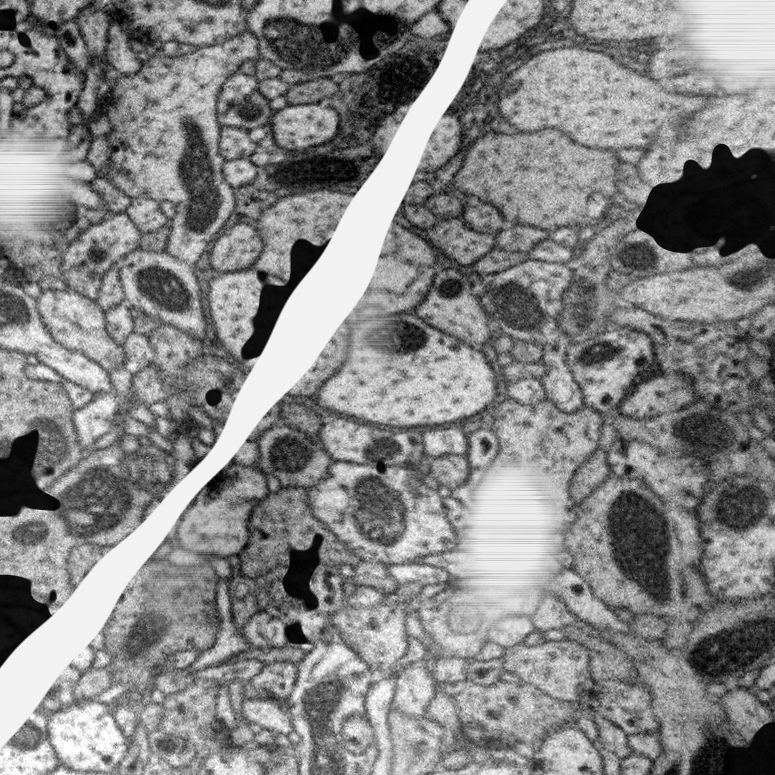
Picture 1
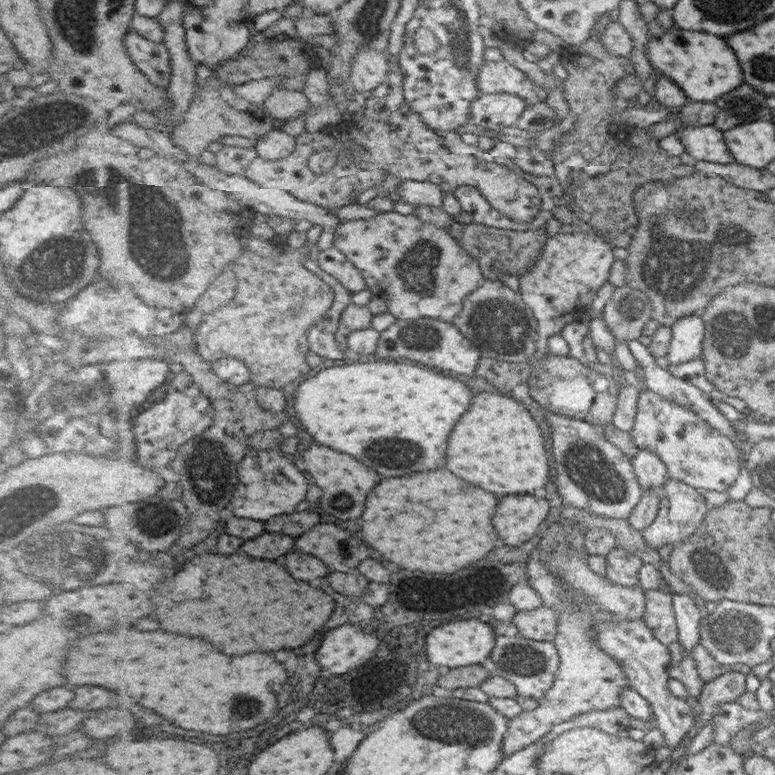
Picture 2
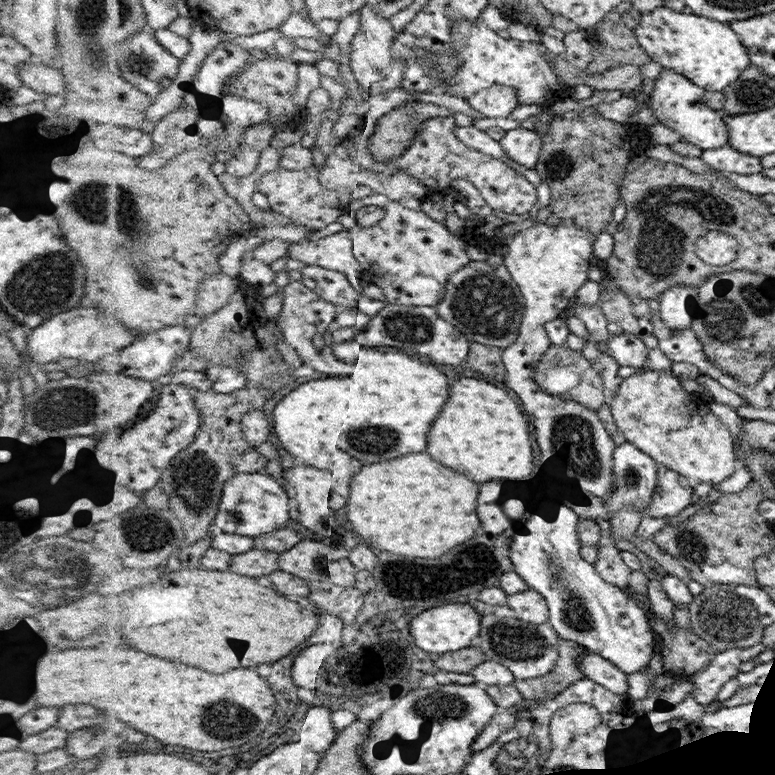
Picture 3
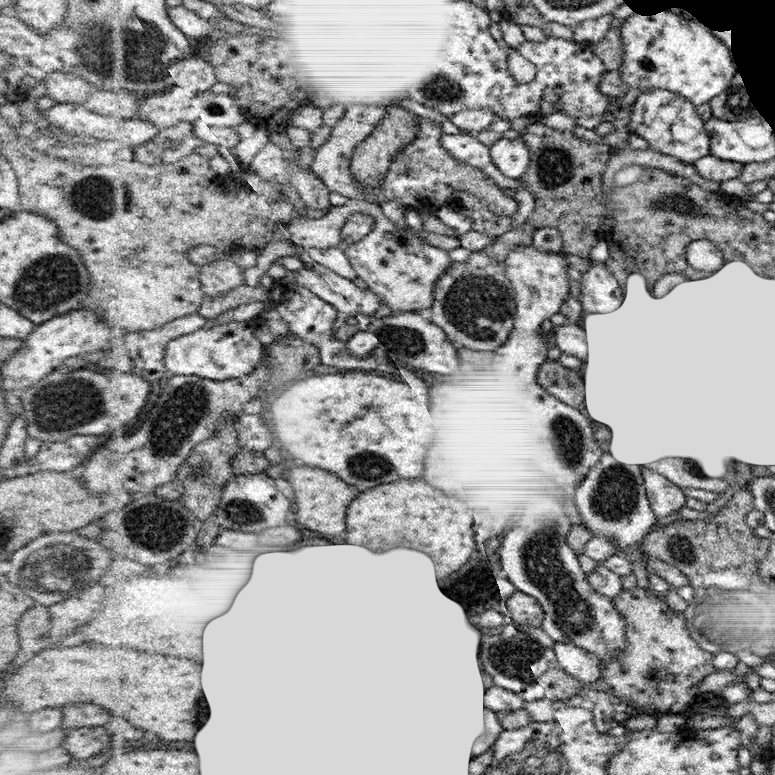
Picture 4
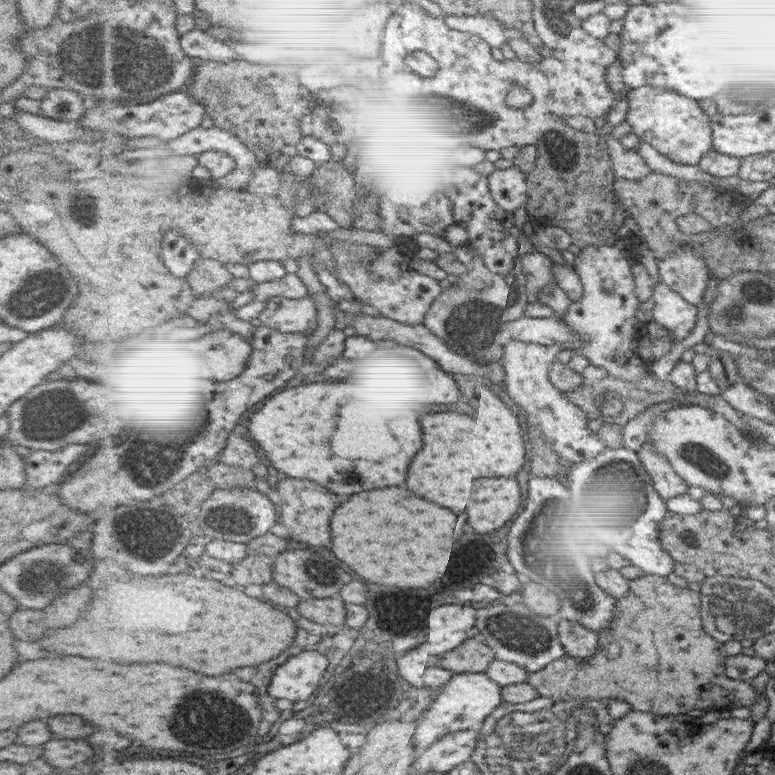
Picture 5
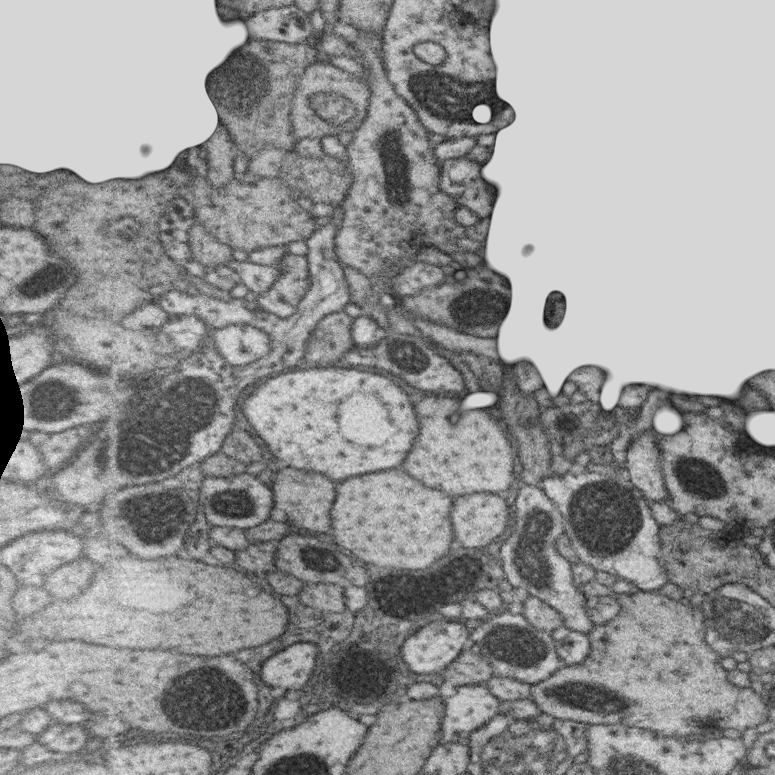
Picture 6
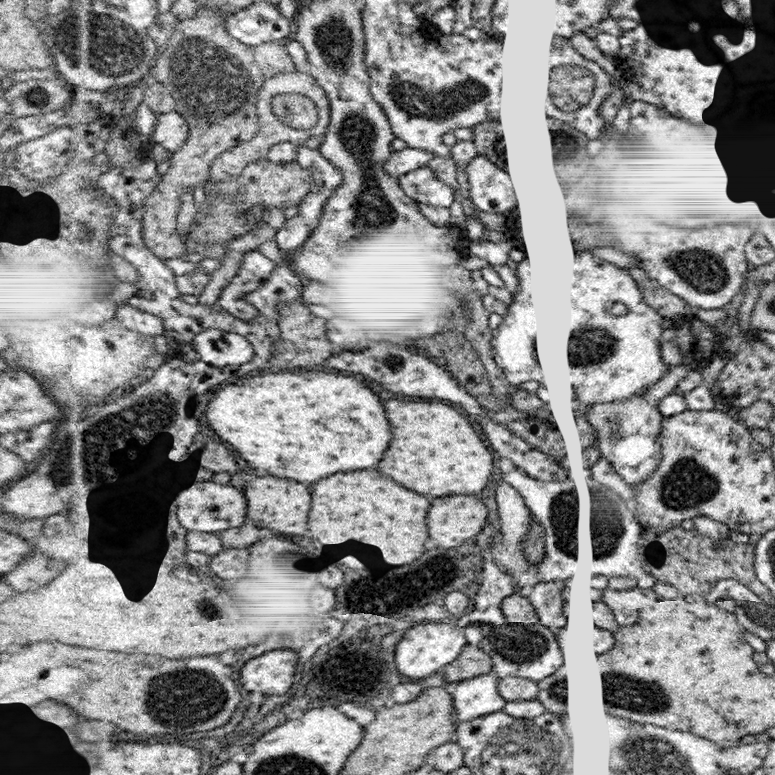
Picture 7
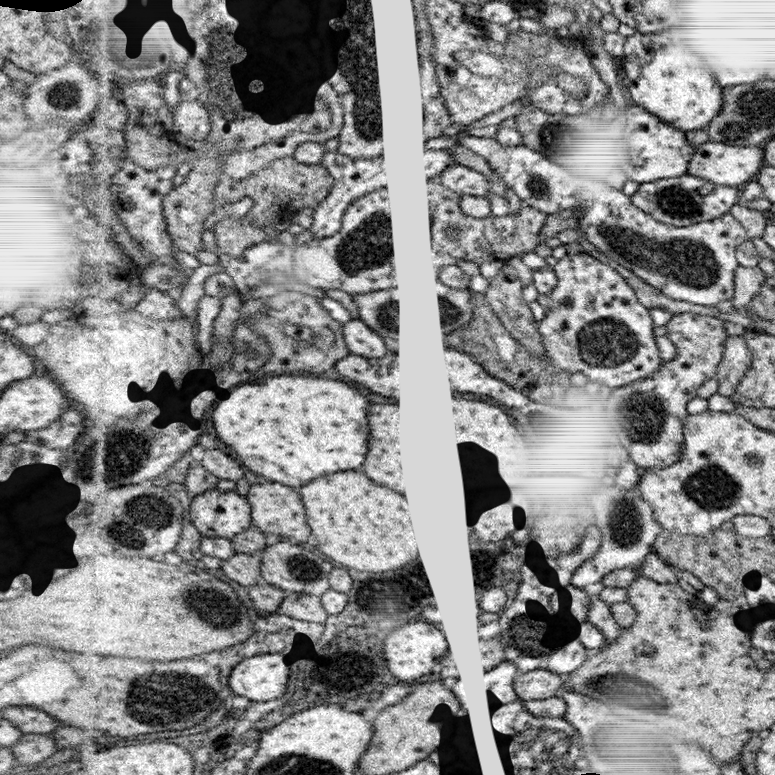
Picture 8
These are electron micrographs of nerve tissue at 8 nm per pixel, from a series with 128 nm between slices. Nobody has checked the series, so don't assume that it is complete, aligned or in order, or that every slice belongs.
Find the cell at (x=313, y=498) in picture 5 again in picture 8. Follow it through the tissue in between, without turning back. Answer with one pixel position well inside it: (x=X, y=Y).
(x=279, y=509)

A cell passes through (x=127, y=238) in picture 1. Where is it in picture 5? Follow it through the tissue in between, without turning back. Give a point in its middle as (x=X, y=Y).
(x=669, y=486)

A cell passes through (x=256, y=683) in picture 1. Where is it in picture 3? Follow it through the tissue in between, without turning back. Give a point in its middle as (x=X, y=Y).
(x=498, y=102)

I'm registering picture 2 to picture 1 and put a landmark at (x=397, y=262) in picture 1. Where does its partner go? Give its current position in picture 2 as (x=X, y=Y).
(x=404, y=526)

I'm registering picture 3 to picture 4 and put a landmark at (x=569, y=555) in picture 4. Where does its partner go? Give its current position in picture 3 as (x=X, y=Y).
(x=575, y=549)

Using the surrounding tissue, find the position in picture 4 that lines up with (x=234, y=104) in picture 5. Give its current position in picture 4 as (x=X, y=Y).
(x=233, y=78)

